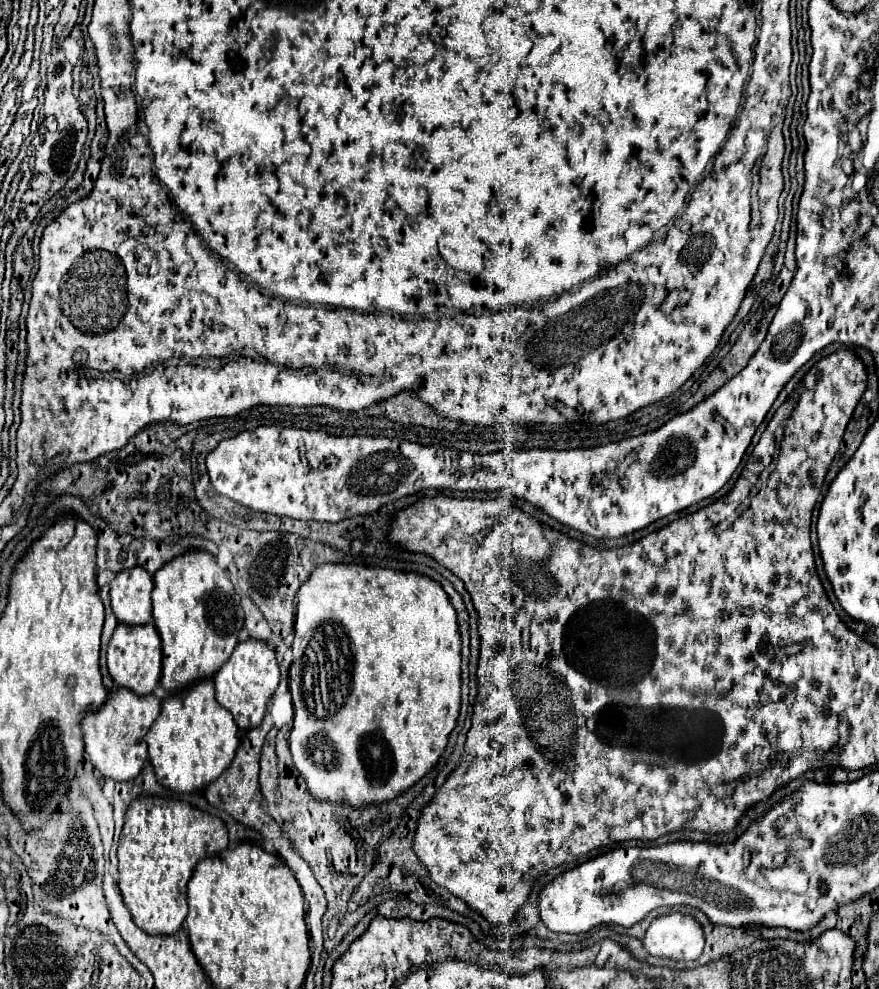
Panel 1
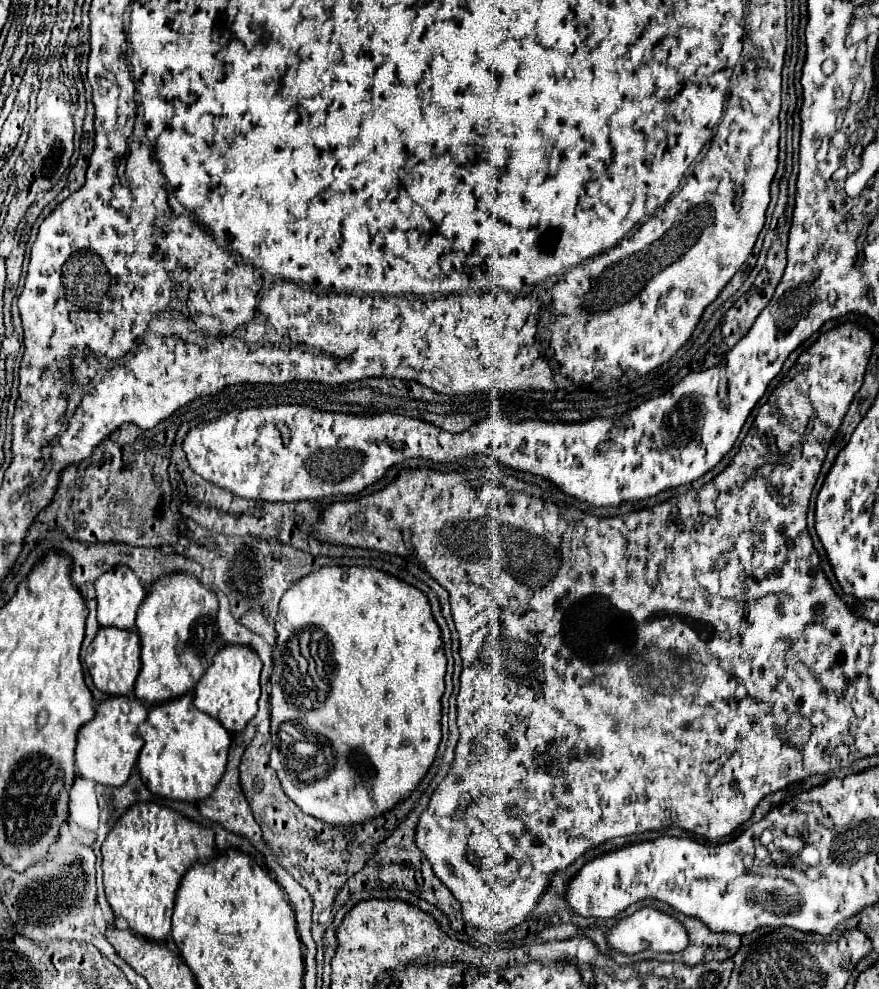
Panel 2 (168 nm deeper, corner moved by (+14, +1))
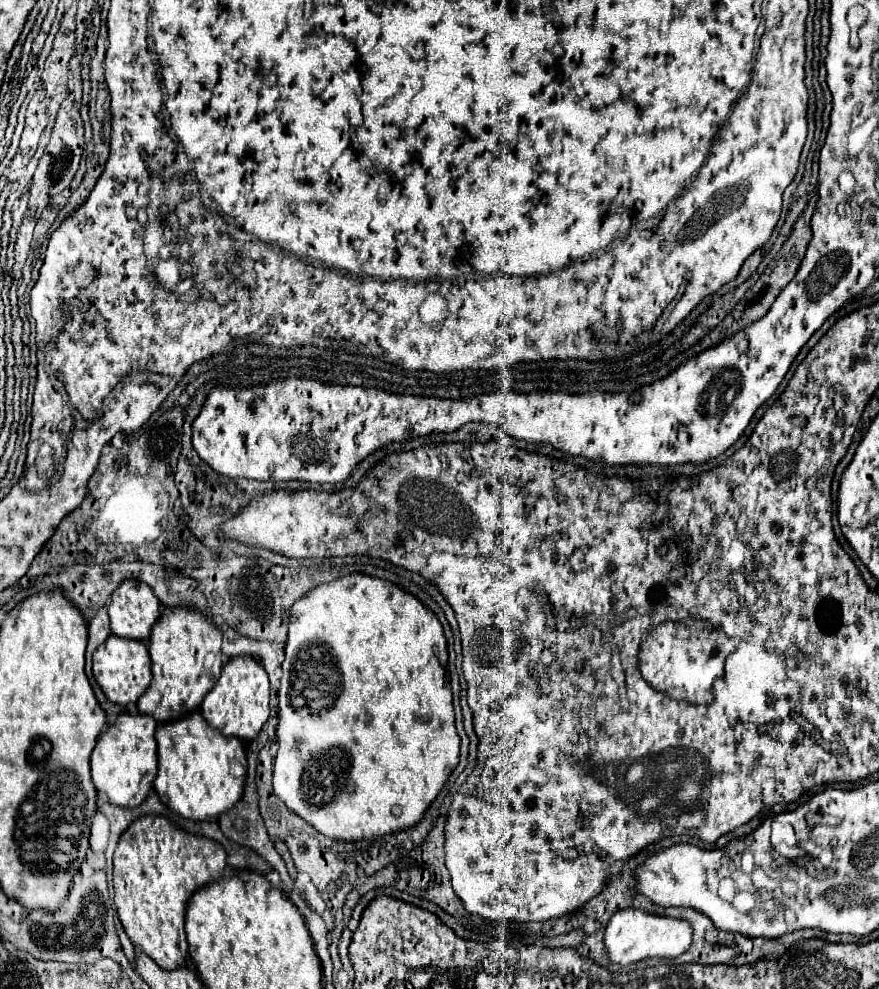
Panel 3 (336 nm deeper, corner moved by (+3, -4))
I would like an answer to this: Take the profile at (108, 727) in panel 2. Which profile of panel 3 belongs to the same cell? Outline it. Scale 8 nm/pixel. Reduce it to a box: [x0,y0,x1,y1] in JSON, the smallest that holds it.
[91,713,157,807]

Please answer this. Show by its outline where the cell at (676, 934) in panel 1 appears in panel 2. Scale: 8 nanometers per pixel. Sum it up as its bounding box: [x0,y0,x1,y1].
[606,908,688,954]

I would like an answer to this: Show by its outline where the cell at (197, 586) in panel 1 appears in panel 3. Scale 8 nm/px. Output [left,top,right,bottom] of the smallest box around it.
[137,607,225,723]

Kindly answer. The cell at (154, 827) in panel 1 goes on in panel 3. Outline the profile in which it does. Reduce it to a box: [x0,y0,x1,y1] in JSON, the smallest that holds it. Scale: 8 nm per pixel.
[113,815,227,969]

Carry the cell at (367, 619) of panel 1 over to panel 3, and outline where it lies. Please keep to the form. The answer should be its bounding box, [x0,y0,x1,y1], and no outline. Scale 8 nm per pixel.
[273,573,461,841]

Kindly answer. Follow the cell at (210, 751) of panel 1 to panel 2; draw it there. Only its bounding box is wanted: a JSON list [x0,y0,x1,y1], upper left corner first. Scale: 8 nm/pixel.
[138,694,230,802]

